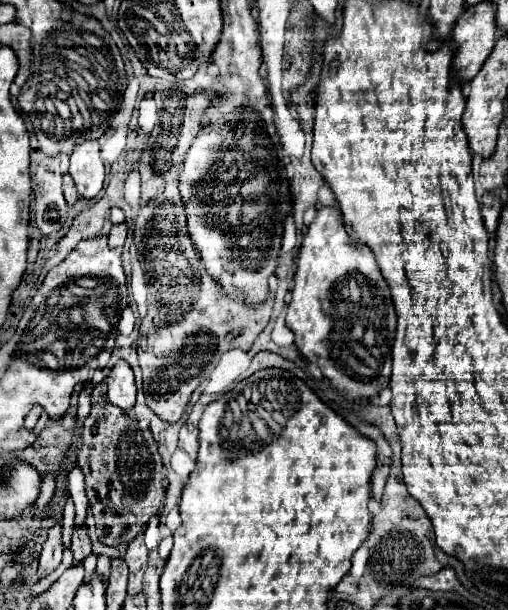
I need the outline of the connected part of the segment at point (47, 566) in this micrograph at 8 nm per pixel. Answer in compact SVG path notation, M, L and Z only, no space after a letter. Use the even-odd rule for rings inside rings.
M55 523L53 527L49 527L49 535L39 555L39 577L45 577L57 569L57 565L61 563L61 553L63 553L63 525Z

